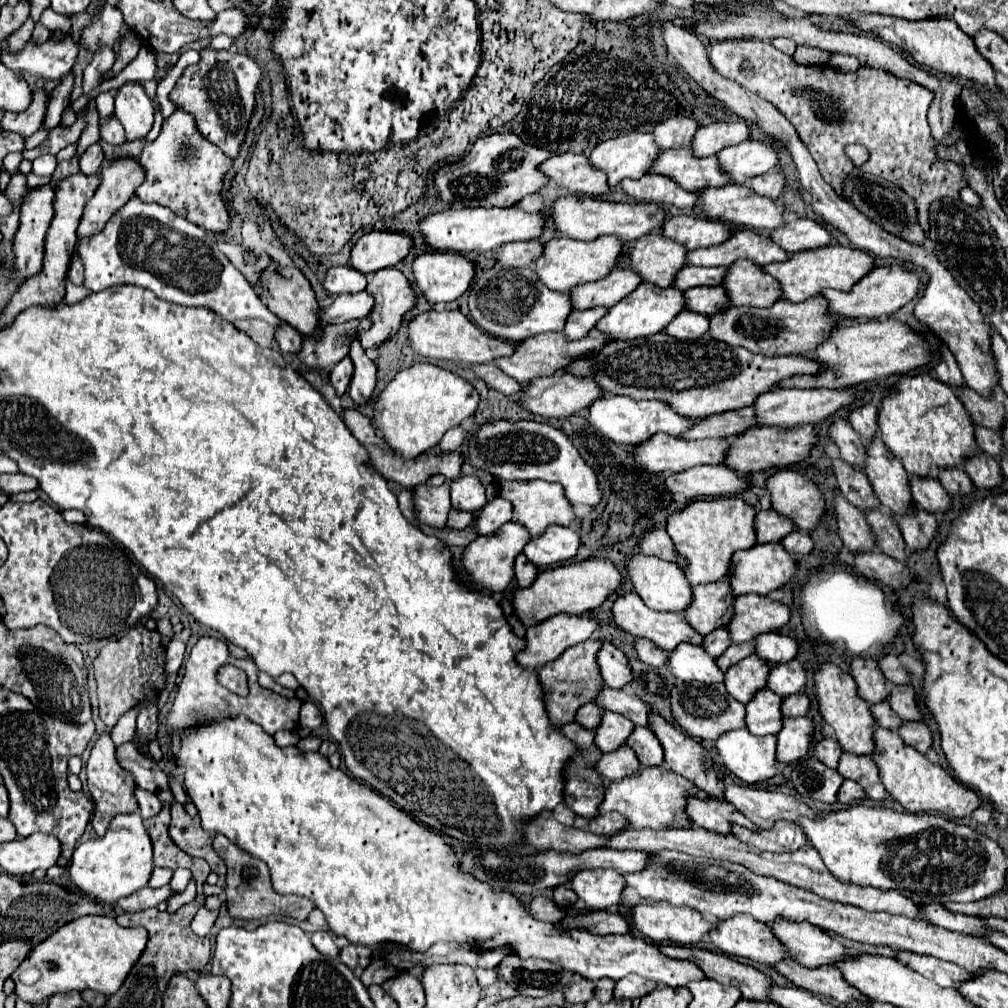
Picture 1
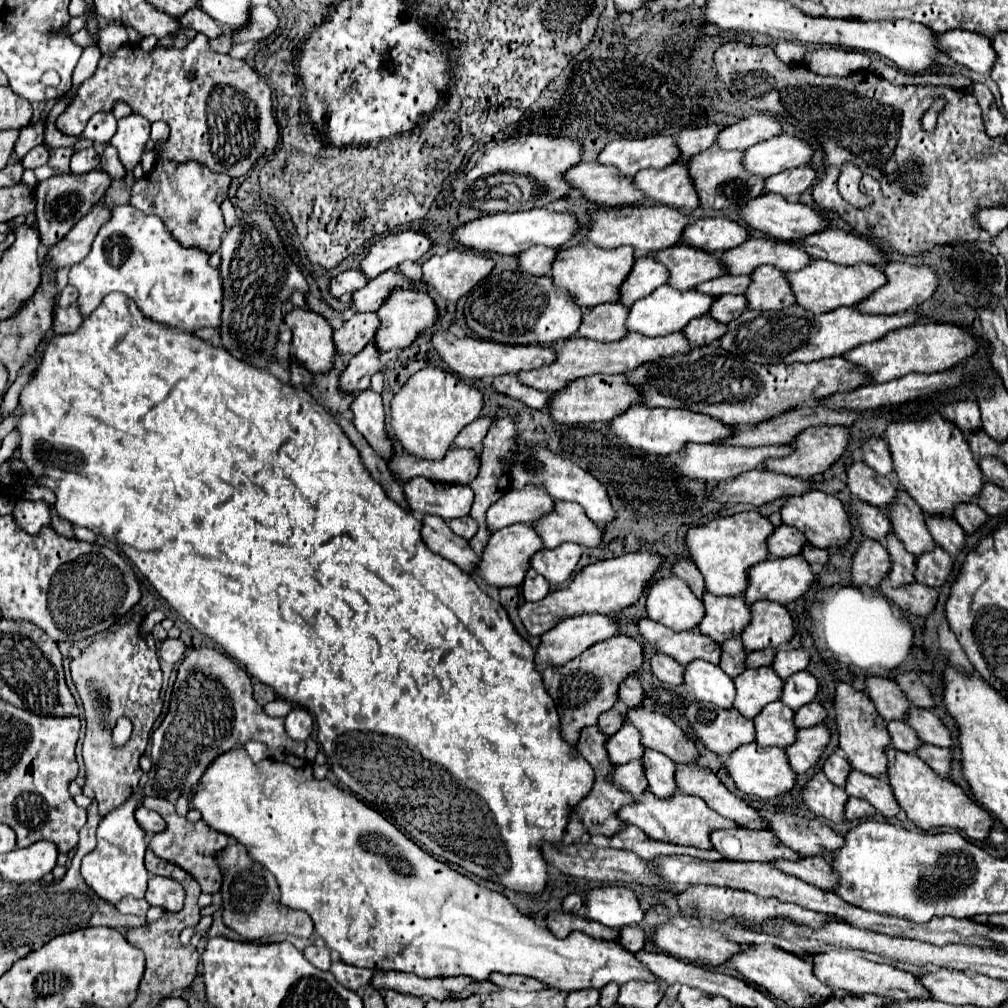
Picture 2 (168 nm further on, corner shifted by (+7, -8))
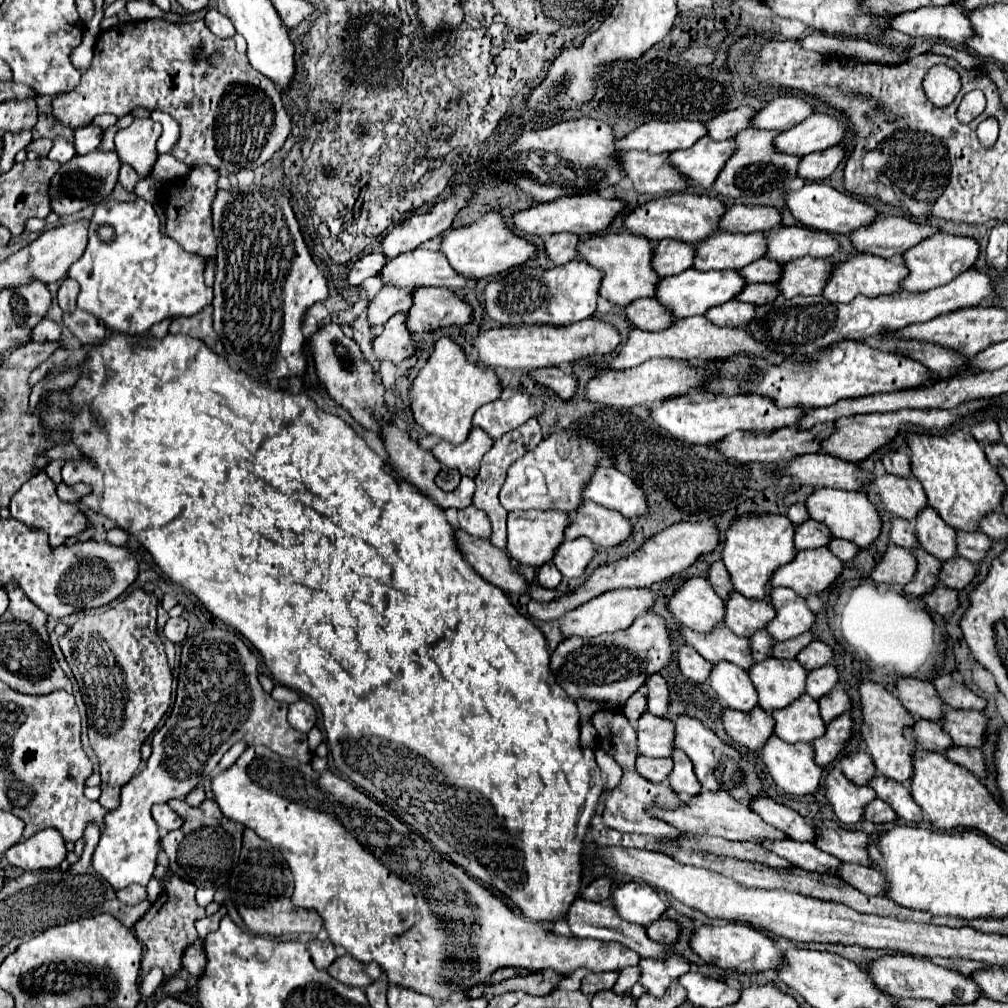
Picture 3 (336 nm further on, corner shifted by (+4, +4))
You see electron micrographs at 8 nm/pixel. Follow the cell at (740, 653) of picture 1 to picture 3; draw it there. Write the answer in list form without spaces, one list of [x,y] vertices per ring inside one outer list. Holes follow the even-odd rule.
[[[804,632],[796,638],[790,638],[784,642],[774,642],[772,656],[774,658],[794,658],[800,652],[800,648],[804,648],[810,640],[812,640],[812,632]]]

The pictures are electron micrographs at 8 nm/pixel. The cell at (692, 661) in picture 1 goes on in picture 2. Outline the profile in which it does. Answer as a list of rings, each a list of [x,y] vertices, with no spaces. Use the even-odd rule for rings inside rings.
[[[695,660],[685,666],[685,684],[701,702],[711,702],[719,708],[733,708],[735,682],[719,666],[703,660]]]

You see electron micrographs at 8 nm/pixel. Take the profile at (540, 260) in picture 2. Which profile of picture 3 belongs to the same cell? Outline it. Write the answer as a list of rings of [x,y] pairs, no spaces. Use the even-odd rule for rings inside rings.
[[[552,234],[544,242],[546,256],[550,258],[552,264],[566,264],[576,258],[576,244],[578,244],[576,234]]]

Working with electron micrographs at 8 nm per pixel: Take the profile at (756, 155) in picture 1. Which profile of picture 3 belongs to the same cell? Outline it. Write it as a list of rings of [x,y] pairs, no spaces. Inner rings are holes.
[[[812,114],[790,130],[780,132],[774,138],[774,148],[784,154],[804,156],[810,152],[826,150],[836,146],[844,136],[846,124],[828,116],[828,114]]]

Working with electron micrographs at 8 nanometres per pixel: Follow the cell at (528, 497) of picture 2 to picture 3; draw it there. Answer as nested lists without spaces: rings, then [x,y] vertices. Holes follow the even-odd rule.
[[[556,432],[538,444],[532,452],[522,456],[514,468],[508,470],[506,482],[500,490],[500,504],[510,510],[560,510],[574,512],[582,502],[582,486],[590,478],[600,458],[606,458],[604,450],[588,438],[572,432]]]

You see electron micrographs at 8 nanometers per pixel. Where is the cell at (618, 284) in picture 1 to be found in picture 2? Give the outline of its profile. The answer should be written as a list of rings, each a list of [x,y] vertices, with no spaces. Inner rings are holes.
[[[643,256],[635,262],[629,278],[625,280],[621,288],[621,302],[625,306],[631,306],[635,300],[651,294],[655,288],[663,286],[667,280],[669,280],[667,268],[663,268],[663,264],[655,260],[653,256]]]

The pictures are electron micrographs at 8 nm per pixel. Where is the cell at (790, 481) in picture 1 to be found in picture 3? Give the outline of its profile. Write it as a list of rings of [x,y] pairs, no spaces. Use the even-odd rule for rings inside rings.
[[[820,488],[816,492],[812,492],[806,502],[806,512],[810,518],[826,524],[832,532],[834,538],[846,538],[850,542],[854,542],[860,548],[866,548],[868,544],[872,544],[878,534],[880,534],[880,518],[876,508],[870,504],[870,500],[866,498],[866,494],[862,492],[854,492],[854,490],[836,490],[836,488]]]

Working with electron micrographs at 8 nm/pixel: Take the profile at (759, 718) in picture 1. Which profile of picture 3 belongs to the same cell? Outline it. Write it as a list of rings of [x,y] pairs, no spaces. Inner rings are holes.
[[[800,696],[780,710],[772,710],[774,734],[784,742],[812,742],[822,736],[824,722],[818,716],[818,704],[812,696]]]

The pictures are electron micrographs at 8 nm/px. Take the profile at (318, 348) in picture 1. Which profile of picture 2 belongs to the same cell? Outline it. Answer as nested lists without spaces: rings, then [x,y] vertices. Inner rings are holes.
[[[355,312],[339,330],[333,330],[333,340],[337,354],[355,356],[359,354],[373,338],[379,328],[377,312]]]

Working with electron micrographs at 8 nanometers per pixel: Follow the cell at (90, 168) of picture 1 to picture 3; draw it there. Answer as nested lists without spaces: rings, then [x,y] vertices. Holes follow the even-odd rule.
[[[84,126],[80,130],[76,130],[76,138],[74,138],[74,148],[76,154],[90,154],[94,152],[102,142],[102,130],[96,126]]]

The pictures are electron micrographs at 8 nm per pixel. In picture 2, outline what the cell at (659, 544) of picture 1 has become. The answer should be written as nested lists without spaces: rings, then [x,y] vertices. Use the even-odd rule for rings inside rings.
[[[679,560],[679,562],[673,566],[673,572],[675,572],[675,576],[679,576],[681,580],[685,580],[685,582],[689,584],[689,588],[695,592],[697,598],[703,598],[703,594],[705,594],[703,576],[701,576],[701,572],[695,568],[693,562],[689,562],[689,560]]]

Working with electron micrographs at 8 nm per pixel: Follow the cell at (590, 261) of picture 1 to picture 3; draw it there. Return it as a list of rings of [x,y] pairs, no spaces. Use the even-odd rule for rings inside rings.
[[[630,232],[596,234],[590,238],[584,238],[578,244],[576,252],[578,252],[580,260],[584,260],[592,268],[598,268],[600,272],[604,272],[598,294],[602,298],[606,298],[608,302],[612,302],[616,306],[626,306],[626,304],[630,304],[630,300],[654,296],[654,284],[658,284],[660,278],[650,268],[652,246],[644,236],[634,236]]]

